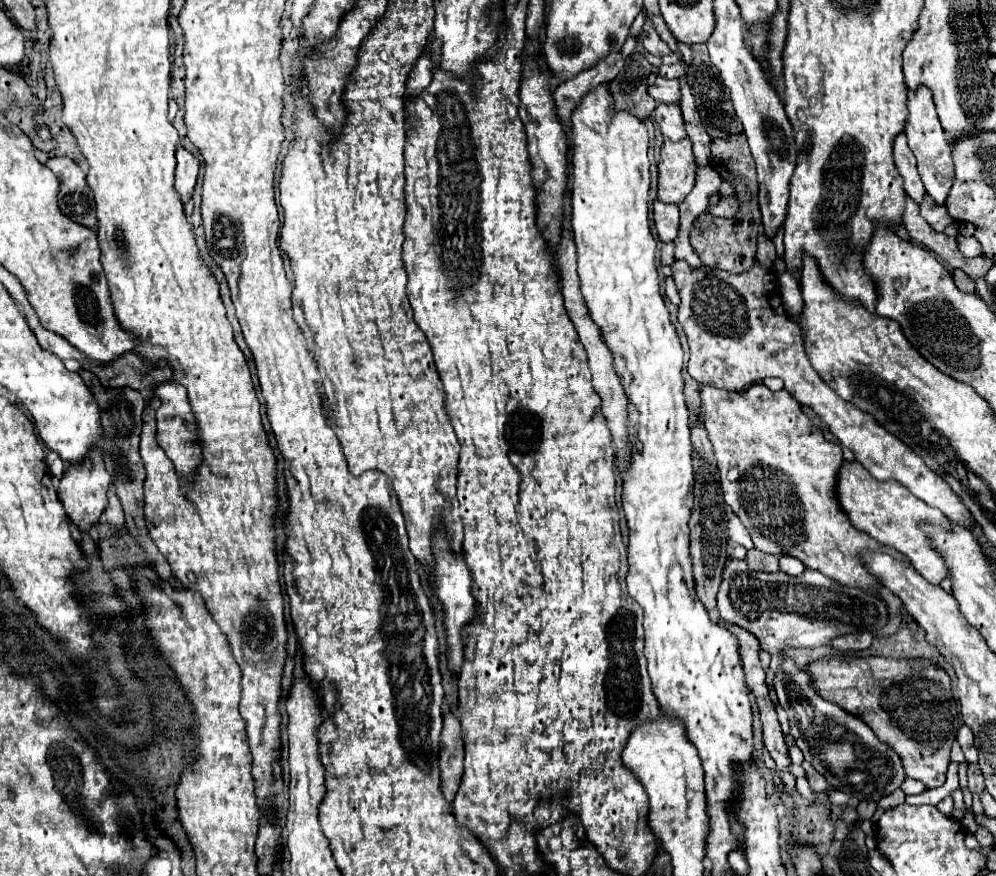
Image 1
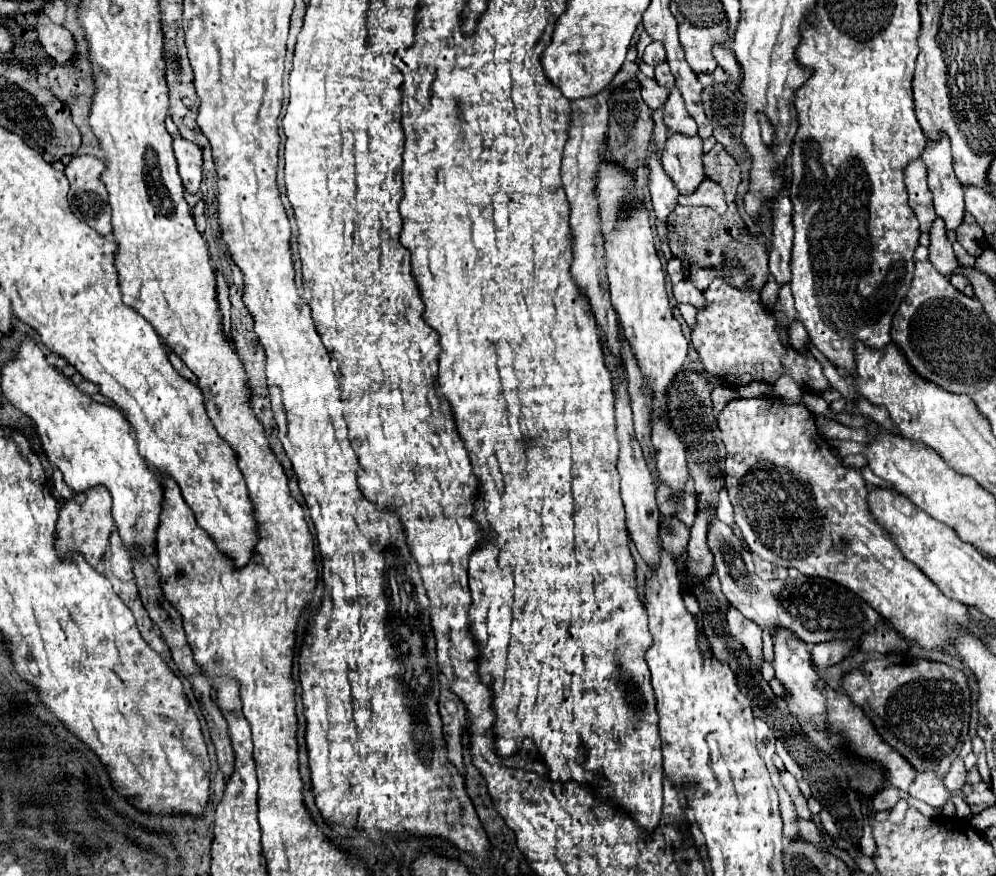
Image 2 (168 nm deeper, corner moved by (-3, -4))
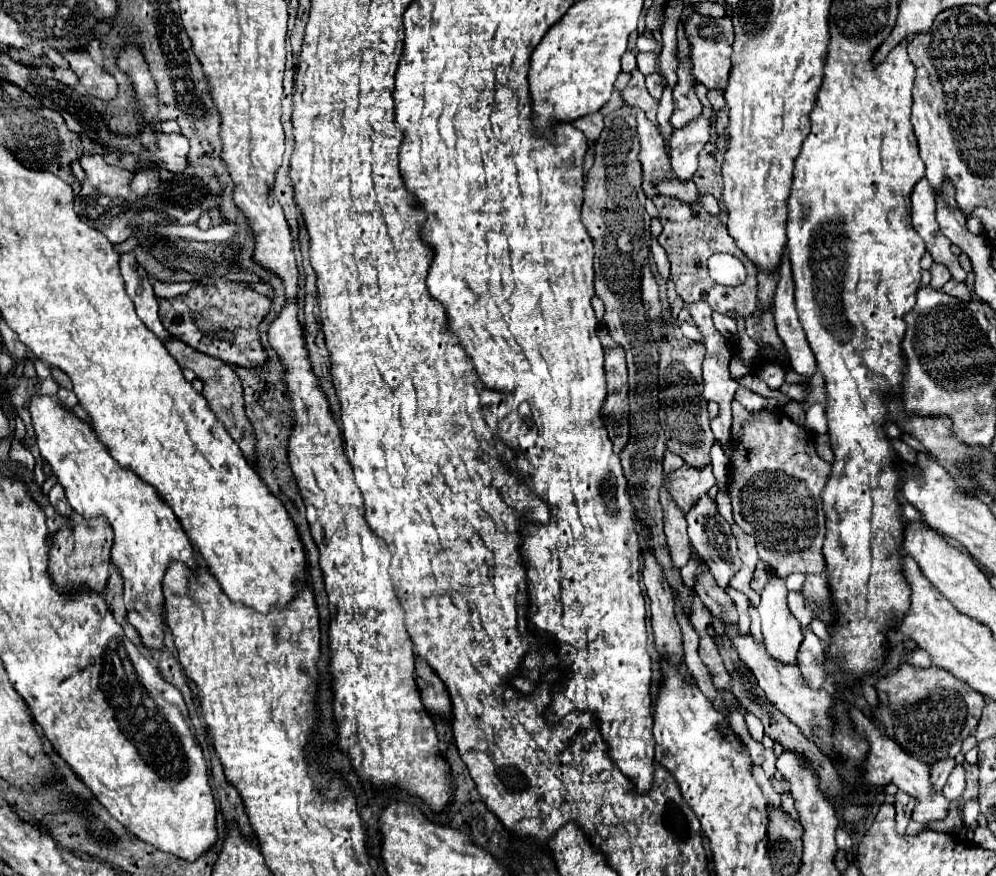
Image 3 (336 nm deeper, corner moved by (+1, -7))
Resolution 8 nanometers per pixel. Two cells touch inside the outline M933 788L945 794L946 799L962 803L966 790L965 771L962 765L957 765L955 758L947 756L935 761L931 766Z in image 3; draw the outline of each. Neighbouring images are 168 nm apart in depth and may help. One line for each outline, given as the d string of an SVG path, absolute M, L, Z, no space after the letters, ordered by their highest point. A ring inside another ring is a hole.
M947 756L945 759L935 761L931 766L931 780L933 780L933 788L938 792L942 792L942 788L946 784L946 780L952 773L952 769L956 765L954 757Z
M956 764L942 788L942 794L945 794L948 800L962 803L964 790L966 790L965 771L962 765Z

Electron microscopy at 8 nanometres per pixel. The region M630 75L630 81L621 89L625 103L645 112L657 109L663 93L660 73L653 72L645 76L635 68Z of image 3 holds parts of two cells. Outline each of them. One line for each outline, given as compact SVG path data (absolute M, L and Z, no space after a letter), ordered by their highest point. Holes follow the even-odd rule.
M635 68L630 75L630 81L621 89L625 103L632 108L642 109L645 112L657 109L659 101L649 95L645 84L645 75L638 68Z
M653 72L645 76L645 84L647 87L647 91L649 92L649 95L652 95L652 98L657 99L657 101L660 101L663 93L663 87L660 82L660 73Z

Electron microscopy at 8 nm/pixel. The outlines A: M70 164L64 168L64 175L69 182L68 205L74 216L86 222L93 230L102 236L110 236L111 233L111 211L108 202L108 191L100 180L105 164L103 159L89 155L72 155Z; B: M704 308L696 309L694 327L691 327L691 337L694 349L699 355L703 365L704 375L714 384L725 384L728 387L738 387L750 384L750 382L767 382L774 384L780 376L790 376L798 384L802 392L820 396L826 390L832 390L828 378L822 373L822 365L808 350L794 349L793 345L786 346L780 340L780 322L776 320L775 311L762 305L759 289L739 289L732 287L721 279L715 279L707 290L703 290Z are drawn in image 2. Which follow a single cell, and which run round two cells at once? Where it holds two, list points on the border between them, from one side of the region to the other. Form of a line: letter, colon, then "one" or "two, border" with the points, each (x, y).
A: one
B: one

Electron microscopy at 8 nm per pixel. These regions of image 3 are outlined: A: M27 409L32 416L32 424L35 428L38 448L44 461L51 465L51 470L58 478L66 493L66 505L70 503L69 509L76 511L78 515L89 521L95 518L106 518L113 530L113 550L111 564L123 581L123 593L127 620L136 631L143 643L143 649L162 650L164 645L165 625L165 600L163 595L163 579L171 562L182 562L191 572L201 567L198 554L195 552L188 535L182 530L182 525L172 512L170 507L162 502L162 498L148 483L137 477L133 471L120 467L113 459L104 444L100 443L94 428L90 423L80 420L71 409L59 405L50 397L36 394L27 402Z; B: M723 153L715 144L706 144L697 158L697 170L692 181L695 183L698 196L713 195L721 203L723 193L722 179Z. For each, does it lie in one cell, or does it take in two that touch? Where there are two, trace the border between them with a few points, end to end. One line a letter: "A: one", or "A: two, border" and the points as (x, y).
A: one
B: one

